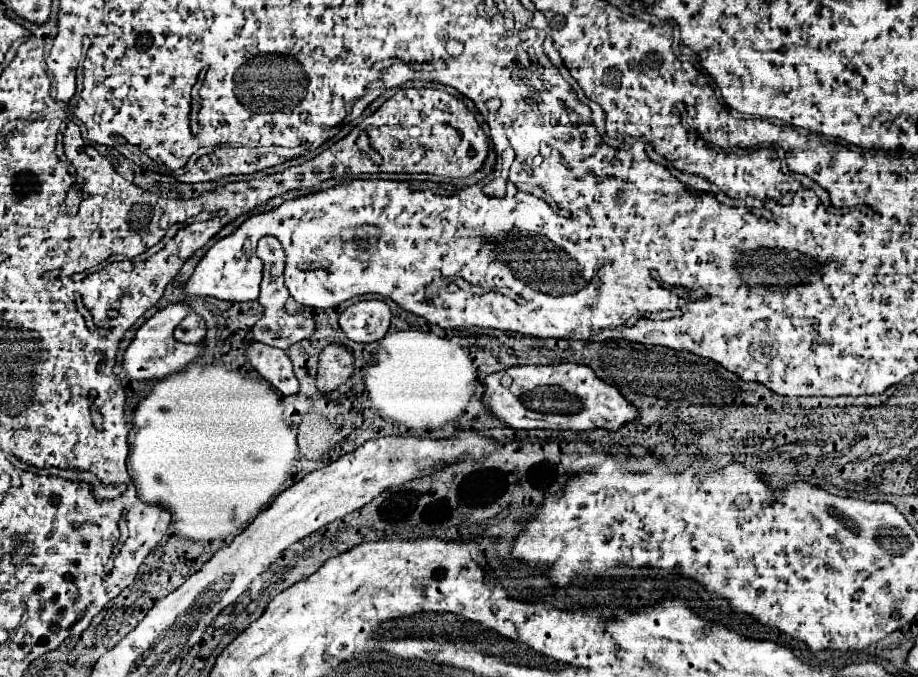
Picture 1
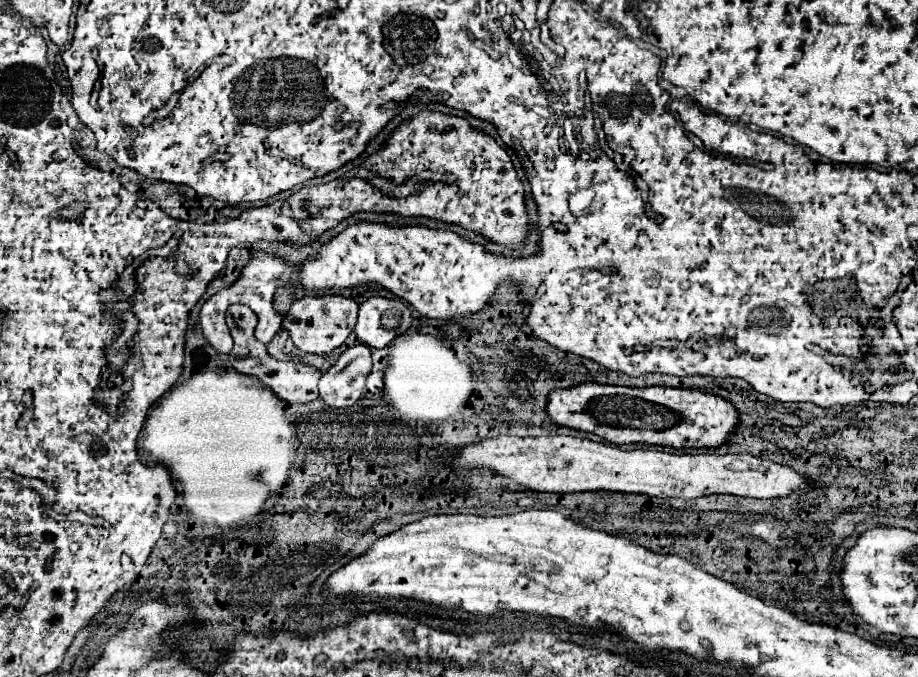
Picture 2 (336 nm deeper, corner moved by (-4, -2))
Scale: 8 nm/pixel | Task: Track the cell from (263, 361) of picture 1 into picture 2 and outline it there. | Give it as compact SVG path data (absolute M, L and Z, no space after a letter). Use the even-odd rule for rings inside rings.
M233 304L227 310L227 326L233 338L233 350L229 352L229 360L233 368L247 376L257 376L267 388L271 388L279 398L283 398L289 404L305 404L319 398L319 376L321 372L317 368L311 368L303 362L281 362L271 358L266 350L266 345L255 340L254 330L258 318L243 304Z

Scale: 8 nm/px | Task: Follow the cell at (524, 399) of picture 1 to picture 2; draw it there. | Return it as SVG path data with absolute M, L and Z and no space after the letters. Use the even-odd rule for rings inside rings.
M595 382L551 392L547 414L559 426L597 434L615 446L641 442L669 448L719 448L729 442L729 436L739 424L737 408L729 400L711 392L667 386L625 388Z

